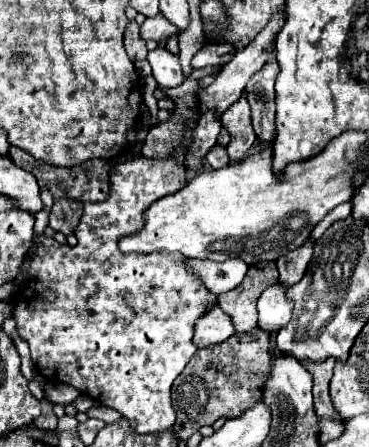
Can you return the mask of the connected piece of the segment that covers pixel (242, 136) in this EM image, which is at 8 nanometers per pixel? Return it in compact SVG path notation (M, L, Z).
M242 96L236 104L232 104L224 114L222 114L222 126L230 134L230 144L228 144L228 156L232 162L242 160L252 144L256 142L252 122L250 122L250 106L246 102L246 96Z

